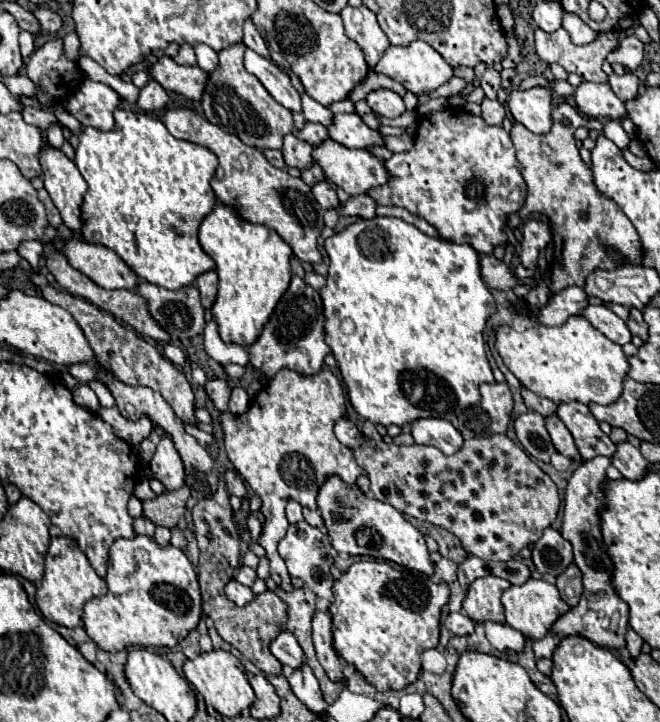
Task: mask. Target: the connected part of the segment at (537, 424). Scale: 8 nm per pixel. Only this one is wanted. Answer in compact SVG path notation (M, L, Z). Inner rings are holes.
M528 410L526 414L520 414L514 420L514 428L516 428L516 436L518 436L522 448L532 458L542 460L542 462L548 462L550 460L550 456L554 452L554 446L550 442L548 432L546 432L544 416L540 416L538 412Z

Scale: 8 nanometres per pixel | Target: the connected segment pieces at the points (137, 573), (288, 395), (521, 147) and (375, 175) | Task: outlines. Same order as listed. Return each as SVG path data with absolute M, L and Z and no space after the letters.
M150 536L118 538L110 548L106 584L108 594L86 602L82 614L88 636L106 652L122 652L128 646L174 648L200 622L198 576L180 548L162 548Z
M322 366L320 372L306 376L294 370L280 370L266 390L258 392L252 400L250 408L244 414L232 414L228 408L230 402L230 386L224 378L214 378L206 386L208 398L214 402L220 412L220 424L224 430L224 444L234 470L242 476L242 480L260 496L264 514L260 544L266 550L270 560L270 570L280 574L282 588L288 592L294 590L290 584L290 576L286 572L284 560L276 552L278 540L284 536L284 506L288 500L296 500L306 508L316 510L316 496L322 484L330 476L340 476L348 486L356 482L362 474L352 452L338 442L332 432L334 420L346 414L346 396L338 382L338 378L330 372L330 368Z
M560 102L552 110L552 130L548 134L532 134L518 122L514 122L510 130L520 162L520 172L528 188L526 202L520 214L546 214L554 234L550 292L554 292L554 288L566 288L572 284L582 286L582 280L586 280L586 276L596 268L616 268L618 264L612 262L604 252L606 246L620 250L626 260L630 260L630 264L638 264L638 232L634 232L630 220L626 220L626 216L618 212L616 204L610 204L606 196L598 196L592 172L582 162L576 148L574 130L578 126L604 128L604 122L596 118L586 118L568 102Z
M324 140L320 144L314 146L312 150L312 158L314 162L324 170L326 178L330 182L334 182L338 188L342 188L346 194L350 196L356 196L356 194L364 194L368 192L370 188L378 186L378 184L384 184L388 180L388 172L384 170L384 162L378 160L376 156L372 156L370 152L366 150L352 150L352 148L346 148L334 140Z

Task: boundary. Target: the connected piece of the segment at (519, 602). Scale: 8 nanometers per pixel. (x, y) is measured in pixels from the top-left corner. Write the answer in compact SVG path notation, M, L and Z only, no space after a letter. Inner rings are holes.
M532 578L520 586L510 586L502 594L502 604L506 610L506 624L516 628L530 640L544 638L548 634L548 630L552 628L552 624L558 620L558 616L564 614L566 610L570 610L570 606L560 598L560 594L552 582L532 580Z

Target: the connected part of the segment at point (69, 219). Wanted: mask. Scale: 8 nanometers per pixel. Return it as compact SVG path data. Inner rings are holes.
M48 142L40 152L42 180L54 206L58 208L64 224L78 232L80 230L80 202L86 192L86 180L78 172L76 164L58 148Z

